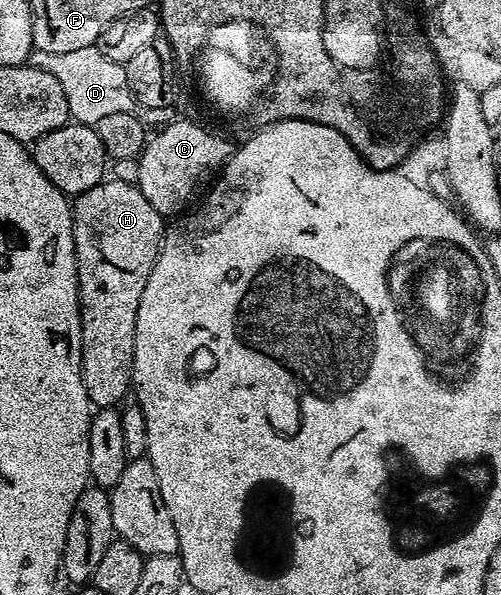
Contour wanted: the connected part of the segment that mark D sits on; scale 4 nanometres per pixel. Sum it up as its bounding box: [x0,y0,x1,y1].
[30,46,134,126]

